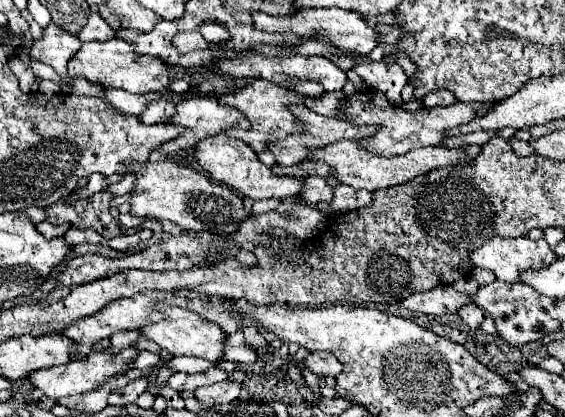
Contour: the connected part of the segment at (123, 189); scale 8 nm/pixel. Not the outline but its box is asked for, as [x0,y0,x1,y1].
[104,175,134,195]

